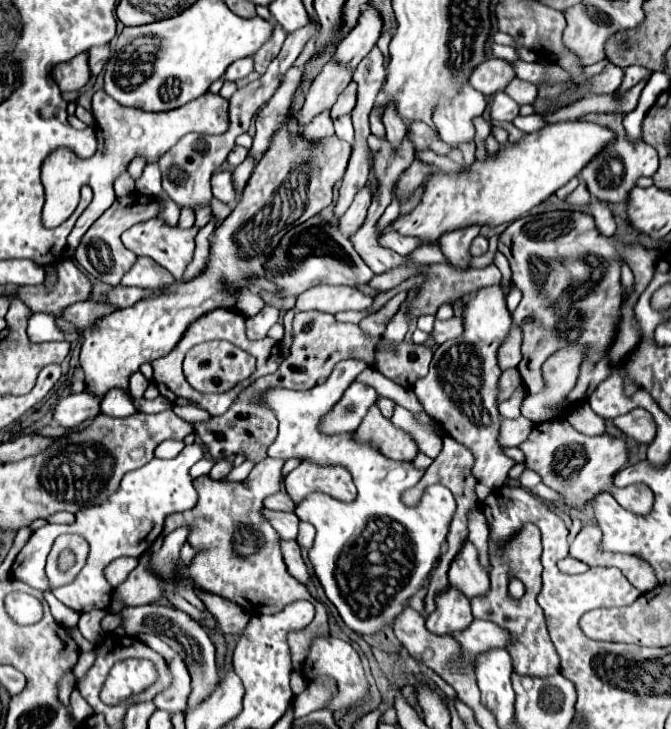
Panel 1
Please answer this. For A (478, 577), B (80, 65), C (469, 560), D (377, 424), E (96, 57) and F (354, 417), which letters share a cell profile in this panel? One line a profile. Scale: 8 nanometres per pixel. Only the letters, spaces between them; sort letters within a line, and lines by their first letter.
A C
B
D
E
F

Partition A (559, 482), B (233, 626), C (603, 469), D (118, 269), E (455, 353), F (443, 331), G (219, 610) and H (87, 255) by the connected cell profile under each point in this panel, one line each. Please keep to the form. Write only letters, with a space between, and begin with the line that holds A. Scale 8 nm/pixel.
A C
B G
D H
E
F

